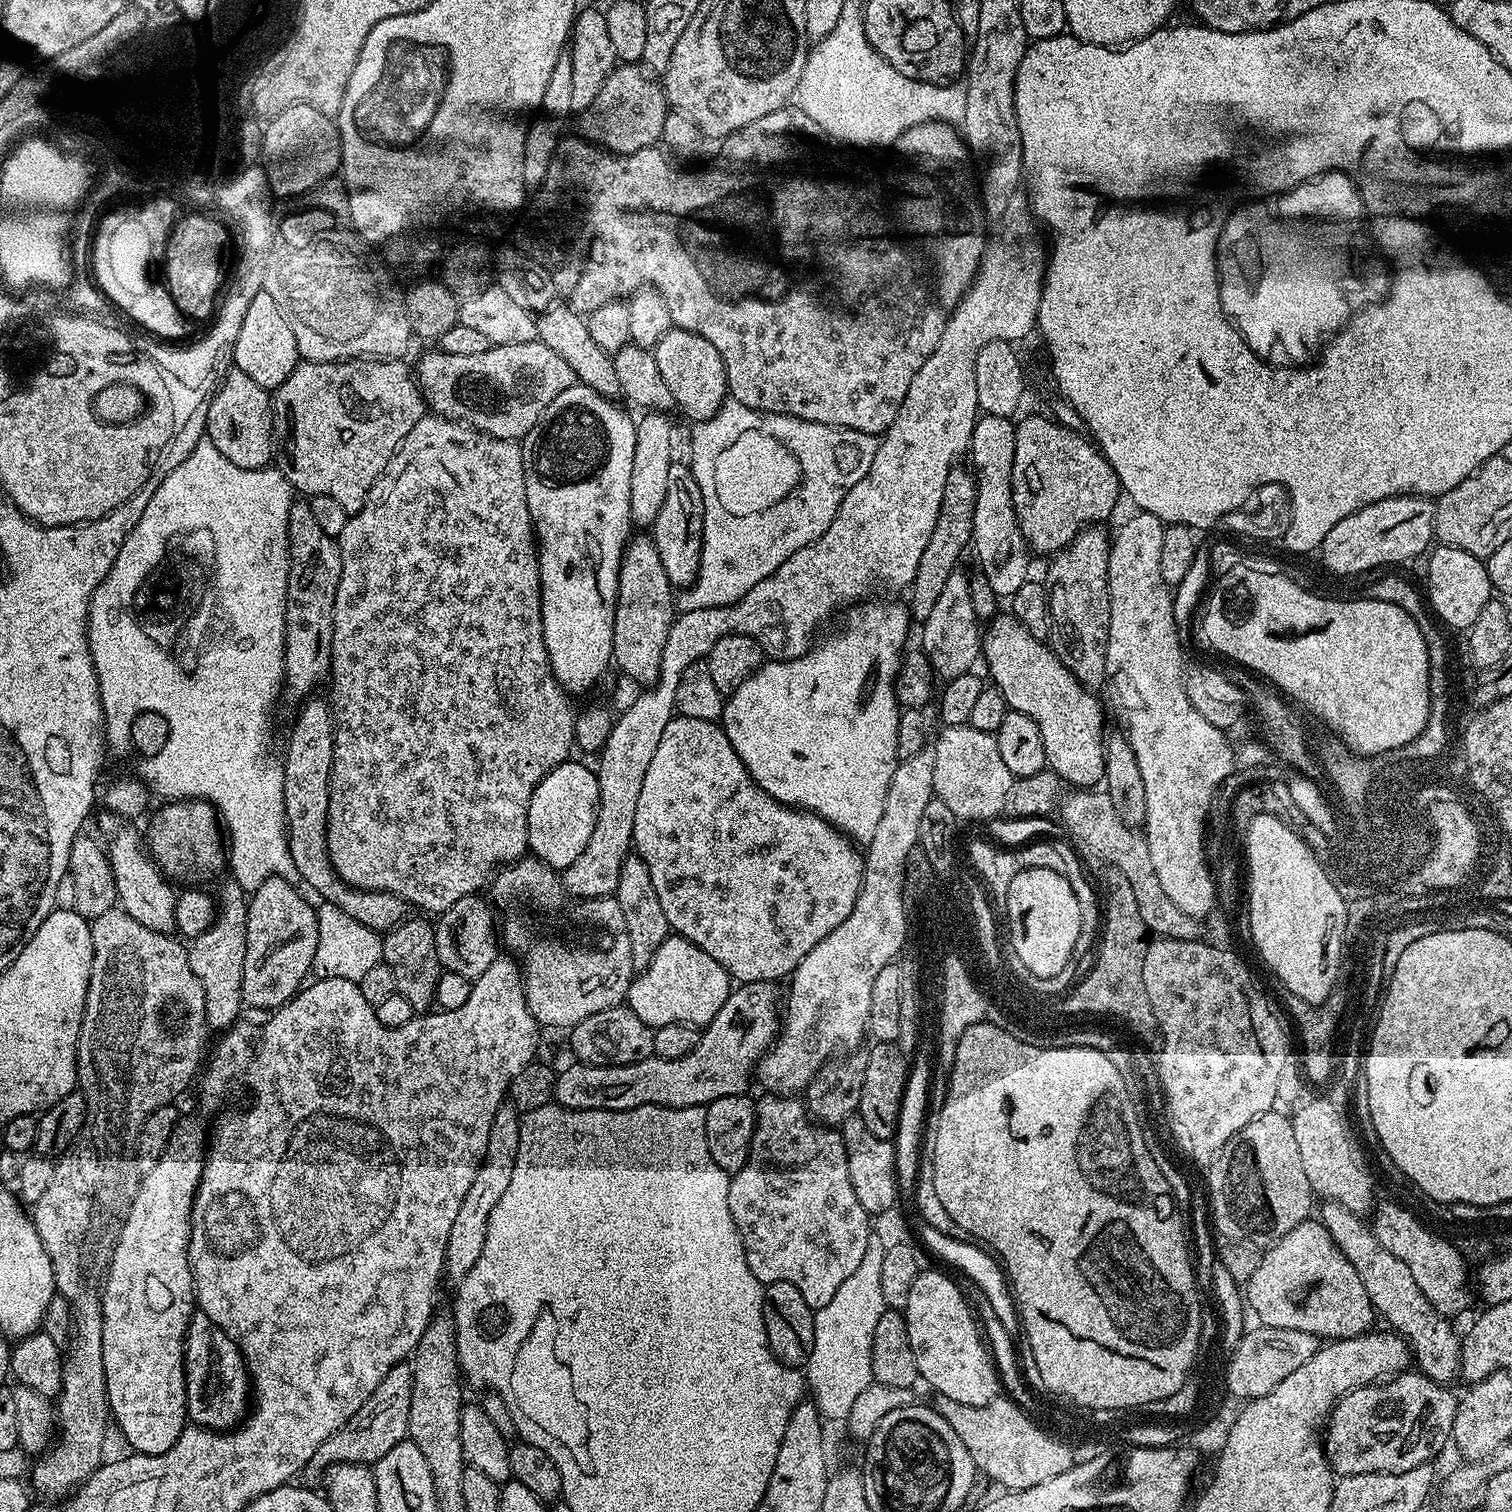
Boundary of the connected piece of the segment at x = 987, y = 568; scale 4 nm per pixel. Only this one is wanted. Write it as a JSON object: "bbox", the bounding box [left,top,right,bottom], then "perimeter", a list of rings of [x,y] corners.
{"bbox":[970,415,1030,598],"perimeter":[[[981,415],[972,431],[970,445],[971,467],[976,477],[976,501],[974,502],[974,526],[971,551],[976,551],[980,563],[979,575],[990,582],[990,590],[998,598],[1011,598],[1030,579],[1028,556],[1030,549],[1016,521],[1012,501],[1012,463],[1014,462],[1015,423],[1006,416]]]}

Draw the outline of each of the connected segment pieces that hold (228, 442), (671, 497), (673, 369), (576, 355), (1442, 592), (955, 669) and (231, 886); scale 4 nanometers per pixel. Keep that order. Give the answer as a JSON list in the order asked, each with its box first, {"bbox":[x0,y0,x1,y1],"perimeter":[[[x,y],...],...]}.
[{"bbox":[206,367,274,467],"perimeter":[[[233,367],[208,403],[206,436],[226,454],[226,458],[230,458],[230,462],[234,462],[234,466],[269,467],[274,460],[274,417],[269,389],[258,386],[258,382]]]},{"bbox":[650,462,704,590],"perimeter":[[[673,462],[670,466],[670,478],[666,481],[666,502],[662,502],[656,521],[650,525],[650,535],[673,589],[683,590],[693,584],[700,569],[704,545],[704,499],[687,463]]]},{"bbox":[656,326,729,422],"perimeter":[[[675,326],[668,329],[662,338],[658,338],[656,347],[658,374],[662,374],[666,386],[670,386],[673,405],[692,422],[709,420],[729,399],[726,366],[722,362],[722,354],[706,338],[694,334],[690,330],[682,330]]]},{"bbox":[536,302,621,398],"perimeter":[[[557,302],[551,308],[539,313],[536,321],[536,335],[542,343],[550,346],[550,350],[556,351],[562,359],[569,363],[570,370],[574,370],[579,383],[609,398],[621,395],[618,373],[614,371],[612,356],[594,342],[588,329],[588,321],[581,313],[563,302]]]},{"bbox":[1426,546,1494,630],"perimeter":[[[1443,546],[1433,547],[1428,560],[1426,600],[1431,611],[1445,625],[1448,623],[1452,628],[1461,628],[1461,630],[1471,628],[1474,618],[1478,618],[1478,614],[1482,614],[1482,606],[1486,606],[1494,596],[1487,563],[1474,554],[1466,554],[1466,550]]]},{"bbox":[922,570,982,682],"perimeter":[[[957,570],[950,574],[950,579],[942,590],[938,602],[934,602],[934,610],[930,610],[930,618],[922,622],[924,628],[924,644],[922,651],[928,655],[932,663],[933,673],[947,682],[958,678],[958,674],[975,669],[982,656],[982,624],[974,610],[974,602],[970,598],[969,573]]]},{"bbox":[187,879,248,1030],"perimeter":[[[225,879],[216,905],[216,921],[187,945],[190,970],[204,991],[204,1022],[209,1029],[227,1030],[237,1023],[242,1009],[242,970],[246,958],[248,901],[244,888],[234,879]]]}]

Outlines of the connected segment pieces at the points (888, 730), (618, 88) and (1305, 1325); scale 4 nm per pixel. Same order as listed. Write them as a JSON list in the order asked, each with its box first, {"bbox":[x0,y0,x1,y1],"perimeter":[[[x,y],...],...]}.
[{"bbox":[719,602,910,842],"perimeter":[[[860,602],[855,606],[847,609],[848,621],[844,624],[841,632],[832,632],[828,637],[817,639],[809,648],[806,654],[802,654],[793,660],[774,660],[769,659],[767,662],[761,663],[760,669],[754,674],[750,674],[750,678],[746,678],[746,682],[742,682],[742,686],[738,686],[724,702],[724,713],[720,715],[719,723],[722,725],[726,738],[730,738],[730,746],[734,746],[734,750],[738,754],[738,758],[742,758],[742,762],[746,766],[746,770],[750,774],[750,778],[757,784],[766,794],[773,796],[780,804],[786,804],[793,808],[799,808],[806,812],[815,812],[827,824],[833,828],[839,828],[849,840],[853,842],[867,842],[874,838],[874,829],[878,827],[878,821],[882,819],[882,810],[886,806],[886,794],[890,790],[890,778],[894,778],[894,770],[898,763],[898,722],[900,721],[900,713],[902,711],[899,702],[896,700],[896,671],[900,669],[902,653],[905,651],[904,643],[908,640],[908,624],[910,625],[910,613],[903,603],[900,604],[868,604],[872,602]]]},{"bbox":[579,62,669,156],"perimeter":[[[620,62],[606,82],[602,82],[602,90],[598,90],[594,103],[585,112],[579,113],[579,135],[605,152],[615,152],[617,156],[634,154],[660,144],[662,125],[666,123],[669,110],[664,85],[649,69],[639,63]]]},{"bbox":[1246,1218,1374,1342],"perimeter":[[[1316,1218],[1306,1219],[1294,1226],[1290,1234],[1283,1236],[1261,1255],[1258,1270],[1254,1270],[1246,1286],[1246,1304],[1251,1315],[1253,1312],[1263,1327],[1306,1330],[1306,1334],[1314,1334],[1328,1342],[1363,1336],[1373,1327],[1374,1309],[1366,1294],[1366,1286],[1362,1286],[1362,1278],[1358,1278],[1358,1270],[1354,1270],[1342,1250],[1338,1250],[1334,1238],[1330,1238],[1324,1225]]]}]

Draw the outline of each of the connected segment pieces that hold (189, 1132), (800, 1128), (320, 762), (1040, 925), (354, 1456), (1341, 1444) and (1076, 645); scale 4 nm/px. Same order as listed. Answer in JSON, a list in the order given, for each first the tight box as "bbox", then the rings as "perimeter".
[{"bbox":[102,1119,206,1456],"perimeter":[[[181,1119],[176,1125],[174,1134],[170,1134],[170,1142],[166,1142],[166,1150],[154,1162],[154,1166],[147,1169],[140,1177],[140,1185],[134,1194],[134,1202],[124,1219],[124,1225],[120,1227],[120,1237],[116,1239],[116,1245],[112,1251],[112,1257],[108,1263],[108,1271],[102,1285],[102,1366],[104,1367],[104,1381],[108,1391],[108,1407],[111,1419],[120,1427],[124,1440],[129,1444],[133,1453],[142,1456],[153,1456],[154,1454],[166,1454],[174,1442],[184,1432],[188,1420],[188,1399],[186,1398],[186,1382],[184,1381],[184,1335],[188,1329],[188,1323],[196,1304],[196,1289],[192,1286],[192,1271],[188,1261],[188,1243],[190,1242],[190,1218],[196,1191],[202,1178],[204,1169],[204,1157],[206,1155],[206,1132],[196,1120]]]},{"bbox":[728,1094,874,1310],"perimeter":[[[764,1094],[764,1097],[756,1100],[756,1125],[750,1142],[750,1150],[742,1170],[731,1173],[728,1182],[728,1201],[730,1202],[730,1214],[734,1218],[734,1226],[738,1226],[738,1234],[746,1250],[746,1262],[750,1266],[750,1274],[754,1274],[754,1278],[758,1278],[763,1285],[790,1282],[790,1286],[794,1286],[802,1293],[802,1298],[806,1298],[806,1306],[810,1306],[813,1310],[826,1306],[826,1302],[834,1298],[838,1286],[842,1286],[842,1282],[846,1282],[846,1278],[854,1274],[855,1268],[862,1262],[862,1254],[866,1254],[868,1239],[874,1234],[873,1229],[868,1229],[870,1214],[862,1206],[862,1202],[858,1202],[858,1194],[854,1194],[854,1186],[850,1182],[843,1131],[832,1126],[817,1124],[808,1115],[805,1101],[795,1095]]]},{"bbox":[282,698,406,934],"perimeter":[[[308,698],[299,705],[300,713],[292,724],[292,733],[288,736],[288,749],[282,756],[284,769],[284,813],[288,823],[288,845],[290,858],[298,866],[301,881],[309,884],[325,904],[333,904],[354,918],[362,926],[379,934],[395,928],[405,919],[406,901],[392,892],[365,892],[362,888],[351,888],[341,880],[332,868],[328,857],[328,799],[330,786],[328,776],[332,772],[334,754],[332,709],[329,701]]]},{"bbox":[1006,868,1080,978],"perimeter":[[[1023,868],[1016,873],[1016,877],[1010,882],[1006,893],[1008,899],[1008,933],[1007,939],[1011,941],[1013,950],[1021,959],[1023,966],[1030,968],[1033,973],[1043,978],[1050,978],[1058,974],[1068,961],[1072,960],[1074,942],[1078,942],[1078,930],[1080,929],[1080,901],[1076,896],[1077,889],[1062,874],[1058,874],[1049,868]]]},{"bbox":[307,1362,412,1474],"perimeter":[[[405,1362],[394,1366],[382,1382],[378,1382],[378,1390],[362,1402],[358,1414],[346,1422],[310,1458],[307,1471],[323,1474],[328,1471],[331,1464],[367,1464],[375,1466],[382,1458],[382,1454],[387,1454],[389,1450],[394,1450],[398,1442],[408,1439],[408,1423],[410,1422],[410,1394],[412,1393],[412,1366]]]},{"bbox":[1322,1370,1458,1478],"perimeter":[[[1405,1370],[1391,1378],[1385,1379],[1383,1382],[1367,1384],[1361,1388],[1350,1390],[1345,1396],[1341,1396],[1333,1406],[1332,1411],[1329,1412],[1326,1427],[1322,1432],[1324,1456],[1331,1464],[1333,1473],[1340,1478],[1348,1475],[1374,1474],[1375,1472],[1389,1472],[1390,1475],[1400,1475],[1403,1471],[1414,1470],[1415,1467],[1422,1467],[1434,1461],[1432,1459],[1444,1447],[1449,1447],[1452,1439],[1452,1427],[1454,1426],[1454,1418],[1456,1417],[1456,1409],[1458,1407],[1457,1393],[1452,1393],[1452,1390],[1451,1387],[1434,1382],[1419,1370]]]},{"bbox":[1048,526,1111,690],"perimeter":[[[1090,526],[1051,557],[1048,568],[1049,604],[1053,627],[1058,633],[1050,640],[1056,657],[1089,690],[1105,687],[1106,646],[1110,638],[1108,562],[1111,539],[1102,528]]]}]

